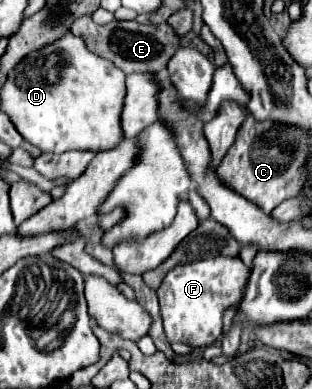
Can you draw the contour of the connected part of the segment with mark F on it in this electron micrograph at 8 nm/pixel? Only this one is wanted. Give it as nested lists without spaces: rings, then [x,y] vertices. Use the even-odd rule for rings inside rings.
[[[215,256],[177,266],[169,272],[159,290],[159,306],[167,340],[185,342],[193,348],[205,348],[223,334],[223,314],[243,298],[251,268],[239,256]]]

